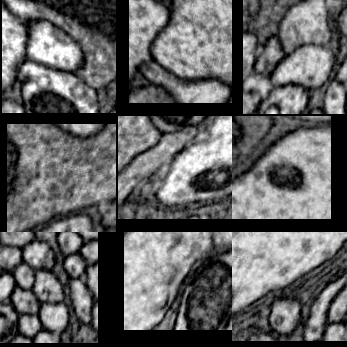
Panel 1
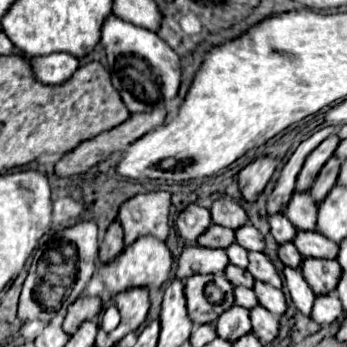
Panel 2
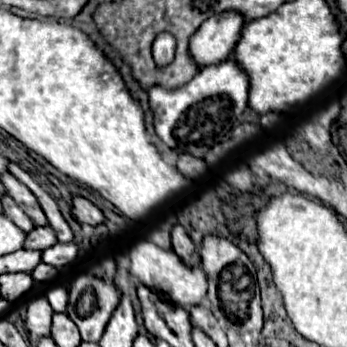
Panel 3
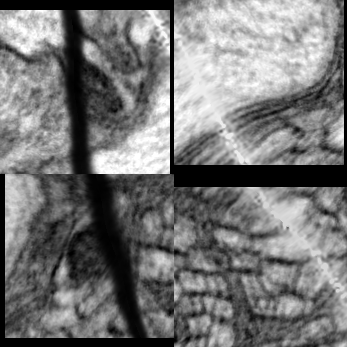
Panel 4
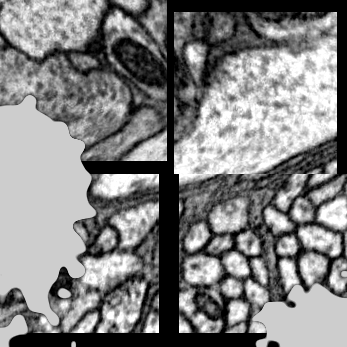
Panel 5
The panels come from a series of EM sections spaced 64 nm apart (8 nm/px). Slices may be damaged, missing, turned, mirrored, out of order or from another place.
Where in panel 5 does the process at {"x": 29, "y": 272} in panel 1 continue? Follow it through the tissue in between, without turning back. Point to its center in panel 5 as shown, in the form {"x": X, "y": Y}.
{"x": 236, "y": 265}

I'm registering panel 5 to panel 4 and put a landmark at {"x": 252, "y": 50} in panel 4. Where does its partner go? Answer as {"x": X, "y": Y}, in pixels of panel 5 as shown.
{"x": 305, "y": 102}

